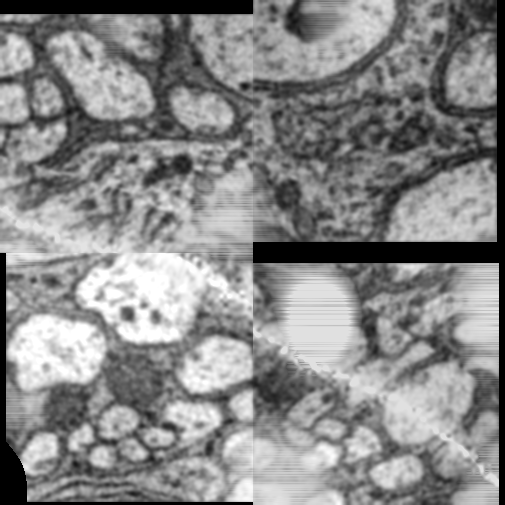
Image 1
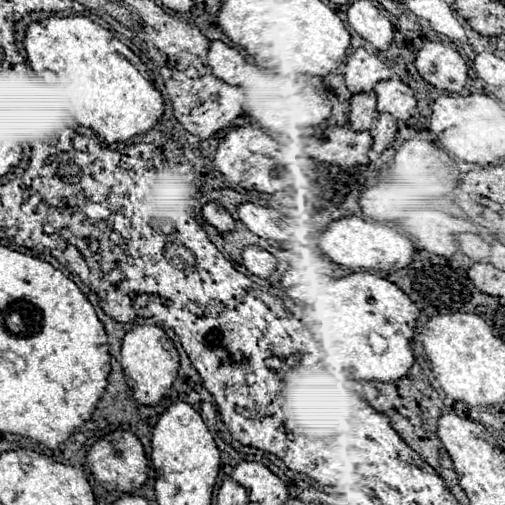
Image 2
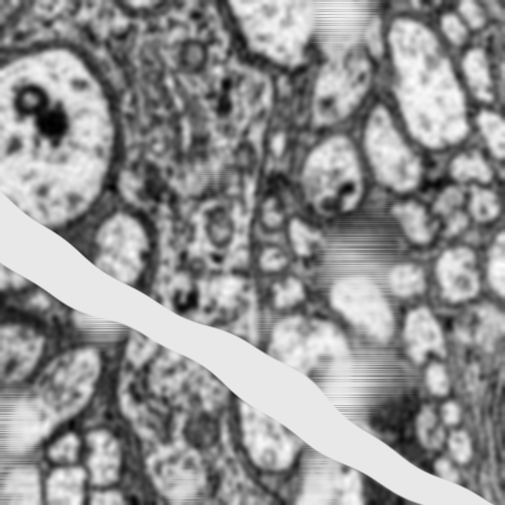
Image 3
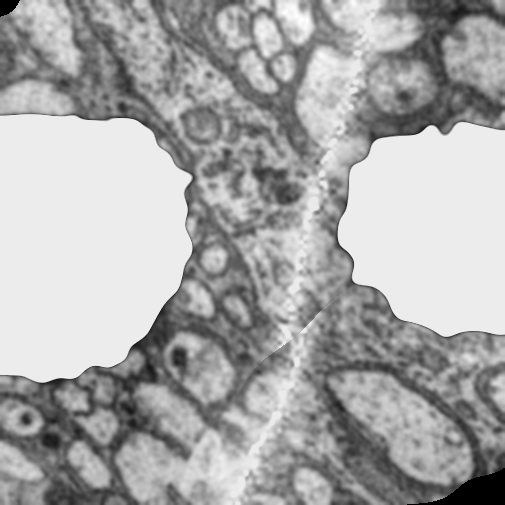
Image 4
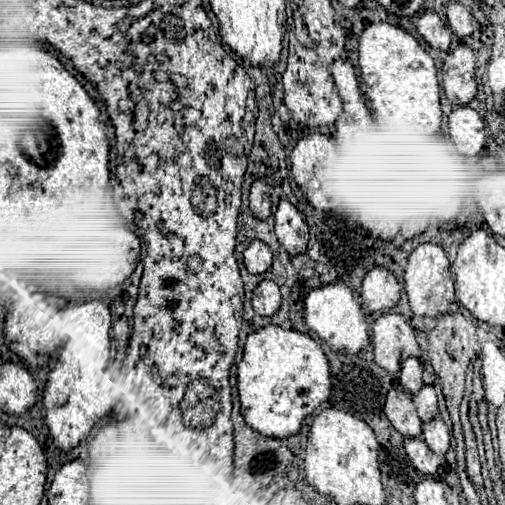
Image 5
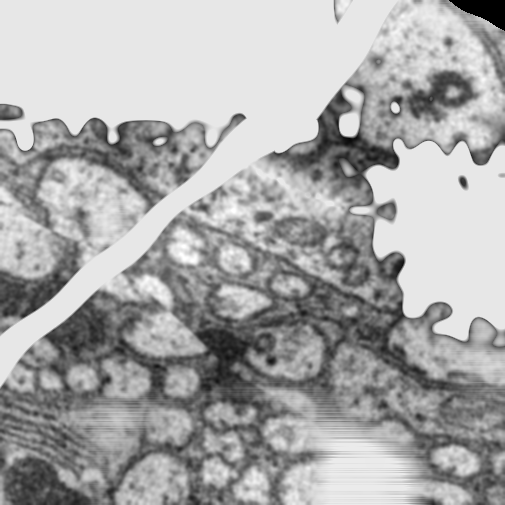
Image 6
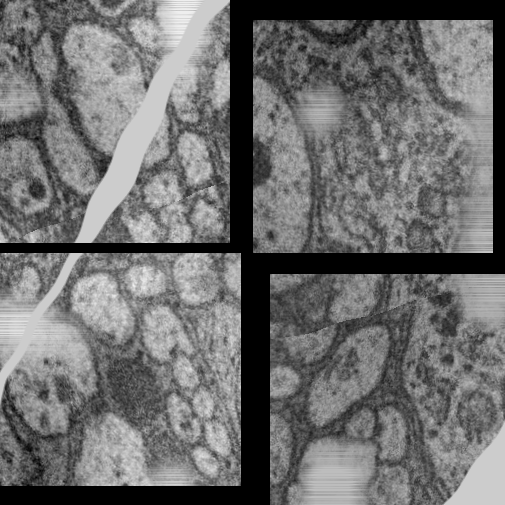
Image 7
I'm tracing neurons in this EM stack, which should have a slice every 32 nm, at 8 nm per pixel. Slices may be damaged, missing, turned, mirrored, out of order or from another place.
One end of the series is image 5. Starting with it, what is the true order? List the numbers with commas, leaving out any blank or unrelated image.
5, 1, 2, 4, 7, 3, 6

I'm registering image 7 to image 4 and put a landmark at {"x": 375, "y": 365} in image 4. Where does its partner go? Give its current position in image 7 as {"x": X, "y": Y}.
{"x": 446, "y": 103}

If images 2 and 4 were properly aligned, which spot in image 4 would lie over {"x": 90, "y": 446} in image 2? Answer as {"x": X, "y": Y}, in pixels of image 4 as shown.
{"x": 432, "y": 104}

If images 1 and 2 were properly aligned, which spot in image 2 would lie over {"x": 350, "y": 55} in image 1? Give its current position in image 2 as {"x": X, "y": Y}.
{"x": 32, "y": 267}

